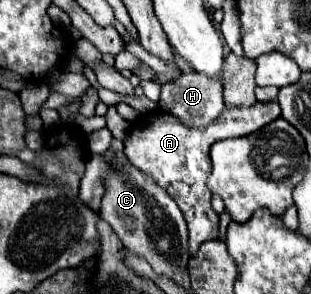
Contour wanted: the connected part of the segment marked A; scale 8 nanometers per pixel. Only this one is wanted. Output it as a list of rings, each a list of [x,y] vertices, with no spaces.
[[[257,102],[249,108],[243,108],[243,106],[223,108],[223,112],[217,116],[213,124],[201,126],[201,128],[183,126],[179,118],[173,118],[173,114],[165,110],[147,112],[131,126],[123,142],[125,156],[135,168],[155,178],[155,182],[163,190],[167,190],[167,194],[183,210],[187,218],[187,226],[189,226],[189,256],[195,256],[203,242],[215,240],[217,228],[219,228],[219,216],[211,208],[211,192],[205,186],[211,174],[211,158],[209,158],[211,144],[223,138],[237,138],[237,136],[253,134],[261,130],[265,124],[277,120],[279,116],[281,116],[281,108],[277,102],[265,102],[265,104]]]

